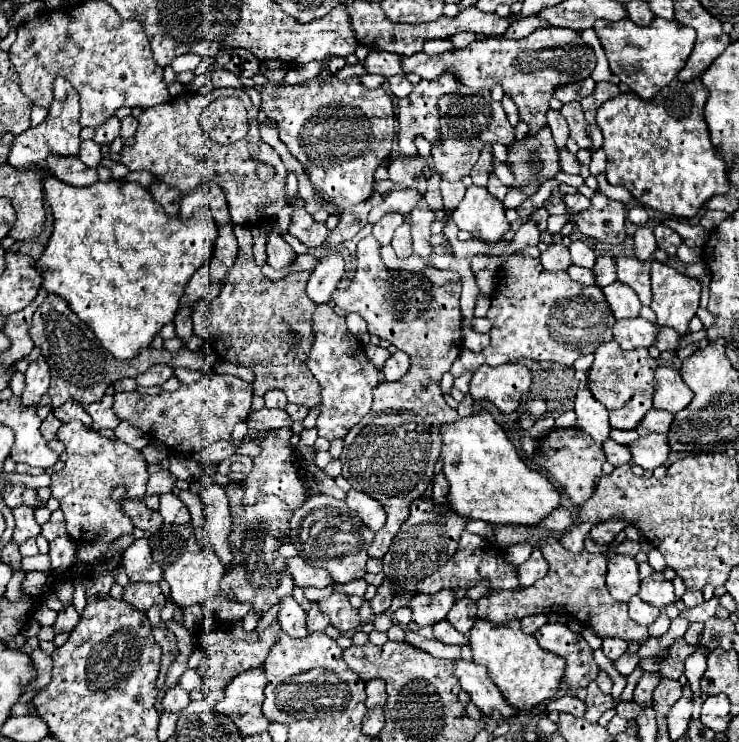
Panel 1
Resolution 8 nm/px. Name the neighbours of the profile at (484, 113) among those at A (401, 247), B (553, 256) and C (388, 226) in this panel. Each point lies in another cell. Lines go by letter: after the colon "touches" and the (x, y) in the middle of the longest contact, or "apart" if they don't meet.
A: apart
B: apart
C: apart

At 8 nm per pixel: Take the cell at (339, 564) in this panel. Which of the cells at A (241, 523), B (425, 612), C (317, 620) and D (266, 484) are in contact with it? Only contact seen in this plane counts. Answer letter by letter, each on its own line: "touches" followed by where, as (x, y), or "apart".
A: touches (289, 525)
B: apart
C: apart
D: touches (302, 503)

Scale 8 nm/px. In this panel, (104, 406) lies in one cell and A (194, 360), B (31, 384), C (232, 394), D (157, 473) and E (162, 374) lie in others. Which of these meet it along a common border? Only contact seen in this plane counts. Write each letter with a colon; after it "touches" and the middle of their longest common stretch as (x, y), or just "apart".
A: touches (94, 401)
B: apart
C: touches (113, 410)
D: apart
E: apart

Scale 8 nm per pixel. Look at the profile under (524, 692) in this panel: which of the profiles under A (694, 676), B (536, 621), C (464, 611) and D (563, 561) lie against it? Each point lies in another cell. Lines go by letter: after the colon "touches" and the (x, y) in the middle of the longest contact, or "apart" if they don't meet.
A: apart
B: touches (523, 630)
C: touches (472, 626)
D: touches (496, 623)

